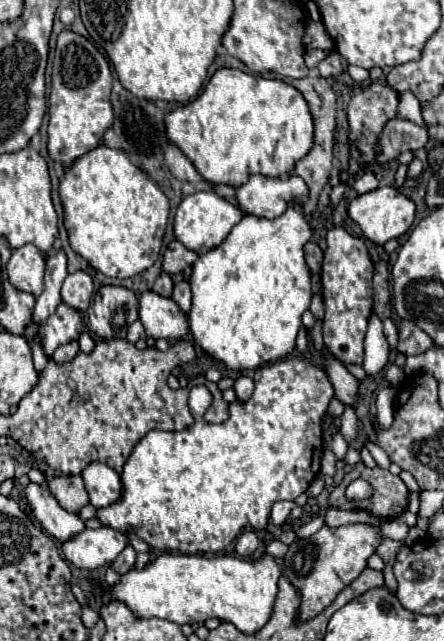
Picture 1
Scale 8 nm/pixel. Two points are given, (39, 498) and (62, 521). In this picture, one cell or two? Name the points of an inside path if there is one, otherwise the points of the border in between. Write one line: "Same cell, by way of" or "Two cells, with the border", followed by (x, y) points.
Same cell, by way of (49, 509)

